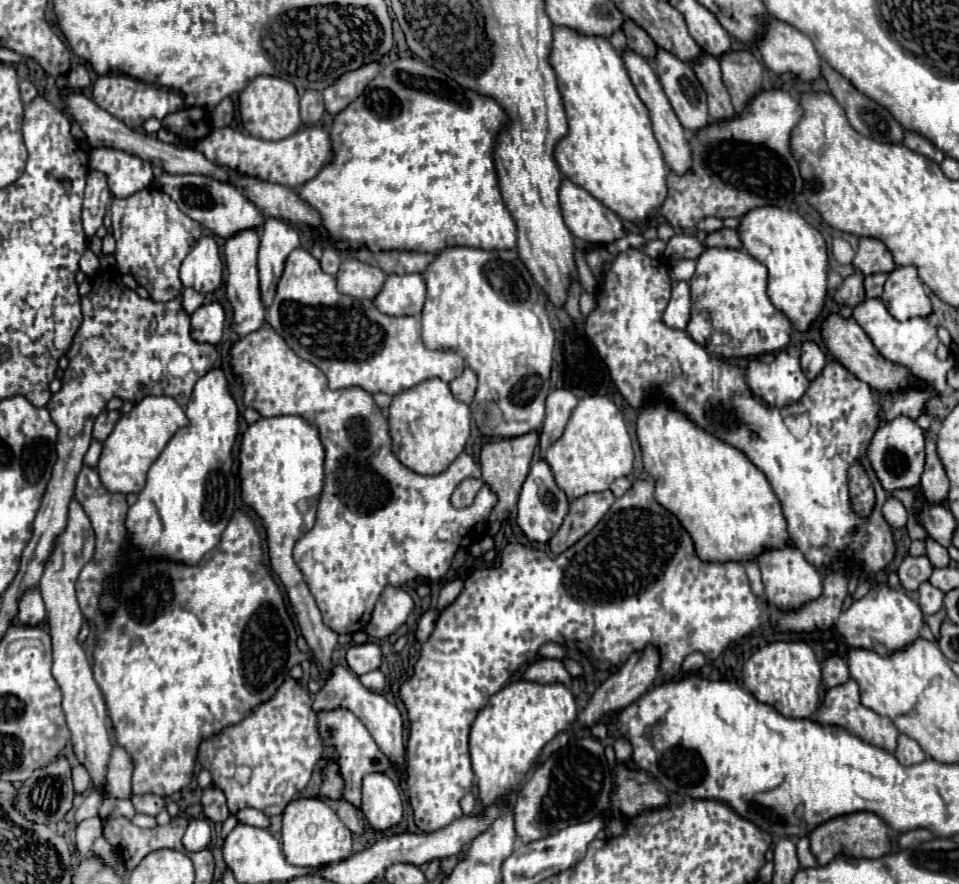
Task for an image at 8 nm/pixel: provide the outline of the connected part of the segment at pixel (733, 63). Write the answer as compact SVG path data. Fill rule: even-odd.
M724 51L720 57L722 81L732 97L734 109L740 113L748 99L762 89L762 65L750 51Z

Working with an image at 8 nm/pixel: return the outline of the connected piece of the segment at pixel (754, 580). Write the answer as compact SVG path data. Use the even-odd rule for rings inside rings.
M746 561L746 563L744 563L744 567L746 567L746 575L748 575L748 581L750 581L750 585L752 585L754 595L762 595L762 593L764 593L764 589L762 589L764 585L762 585L760 569L758 569L756 561Z

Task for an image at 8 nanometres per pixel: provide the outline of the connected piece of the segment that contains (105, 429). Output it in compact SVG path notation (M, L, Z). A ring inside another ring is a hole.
M106 409L104 413L100 413L100 417L96 417L96 423L94 423L94 439L104 441L120 417L122 417L120 411L108 411Z

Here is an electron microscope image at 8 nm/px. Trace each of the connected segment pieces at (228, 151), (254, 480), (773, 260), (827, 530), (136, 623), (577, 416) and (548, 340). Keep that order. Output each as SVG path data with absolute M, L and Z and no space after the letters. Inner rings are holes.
M230 127L214 129L208 137L198 141L194 149L220 167L230 167L242 175L268 183L278 183L290 189L298 189L300 185L316 177L320 167L324 167L332 159L330 135L326 129L320 127L304 127L282 141L262 141L248 133L234 131Z
M260 417L244 431L238 461L242 501L256 511L266 529L270 565L286 587L290 607L300 625L300 633L316 655L322 679L326 679L334 665L330 655L338 643L338 633L324 625L320 609L316 607L316 601L292 559L294 543L304 533L308 533L308 529L312 529L316 521L316 505L320 499L320 489L324 485L324 447L320 445L320 437L316 429L312 429L312 425L308 425L308 421L304 421L302 417Z
M780 207L750 209L742 215L738 235L744 249L768 269L768 297L776 309L784 311L796 329L806 331L824 305L828 253L824 237L808 225L796 211Z
M628 249L620 255L616 255L616 259L612 261L612 265L606 271L604 281L598 289L596 309L586 317L586 323L584 323L586 335L592 339L598 355L608 365L610 377L612 377L614 385L618 387L618 391L624 395L624 399L634 409L638 409L644 403L646 395L650 391L656 391L662 399L674 401L676 407L682 413L686 413L694 423L698 423L702 429L710 431L714 437L740 449L766 475L776 497L780 499L792 545L796 549L800 549L804 553L804 557L808 557L808 561L812 561L812 565L816 565L818 569L824 569L824 565L832 561L836 549L848 549L866 531L868 531L868 539L860 547L860 551L854 553L854 561L864 563L864 569L862 569L864 573L866 571L876 573L876 571L884 569L894 557L894 539L892 539L890 525L882 517L882 505L886 501L886 491L882 489L882 485L866 457L868 441L872 439L872 435L876 433L876 429L880 425L880 419L878 419L880 407L876 405L876 399L874 399L870 387L864 381L856 379L838 361L830 361L830 363L826 363L822 373L810 383L810 387L800 397L800 401L796 401L788 407L768 405L764 399L756 397L748 389L744 375L742 375L742 373L746 373L744 367L728 365L716 357L710 357L708 351L702 345L698 345L686 331L670 329L664 325L662 315L670 301L670 289L672 289L672 279L668 275L668 267L662 259L652 259L642 251ZM800 415L808 417L808 425L804 431L794 431L792 427L796 423L796 417L800 417ZM852 461L862 461L866 473L870 475L874 491L876 491L876 507L872 511L872 517L864 519L864 521L860 521L856 517L856 513L852 513L852 507L850 507L846 471L848 471L848 465L852 465Z
M84 465L78 473L74 495L96 533L94 559L82 569L76 581L80 611L96 625L98 631L92 665L94 679L108 707L116 745L124 747L126 751L136 749L132 791L136 795L152 793L168 797L192 781L198 745L218 735L222 729L250 717L254 707L270 701L280 685L288 679L288 671L306 657L296 647L296 629L278 585L264 567L258 531L246 513L234 513L232 521L222 533L220 545L206 553L198 565L180 565L164 559L138 563L126 575L122 589L118 591L118 609L110 617L104 617L98 607L98 599L104 589L104 579L122 571L120 559L126 549L124 517L128 503L126 495L104 489L98 471L88 465Z
M602 395L582 397L576 409L570 415L564 435L548 447L546 457L552 467L558 487L568 495L568 499L582 497L584 493L596 493L610 487L618 477L624 477L632 471L632 441L626 431L622 413L618 407Z
M450 247L428 265L424 279L428 297L422 309L422 341L428 349L456 351L478 375L478 391L470 403L470 413L480 435L510 439L538 431L544 421L544 401L550 391L554 331L536 283L518 253L514 249L484 251L472 247Z

